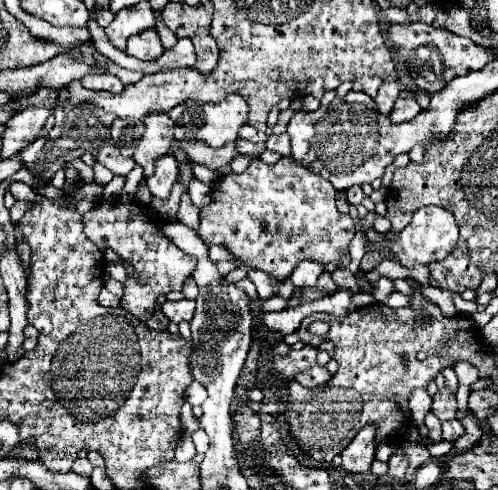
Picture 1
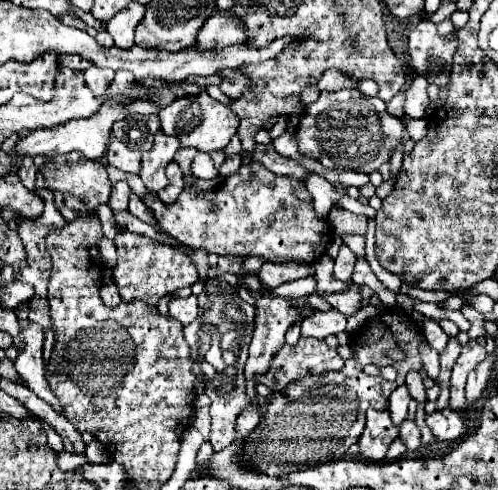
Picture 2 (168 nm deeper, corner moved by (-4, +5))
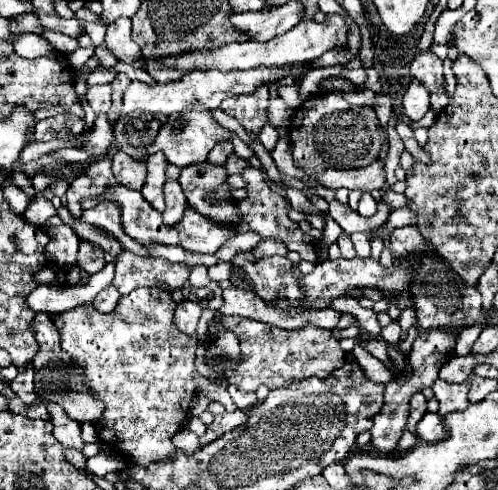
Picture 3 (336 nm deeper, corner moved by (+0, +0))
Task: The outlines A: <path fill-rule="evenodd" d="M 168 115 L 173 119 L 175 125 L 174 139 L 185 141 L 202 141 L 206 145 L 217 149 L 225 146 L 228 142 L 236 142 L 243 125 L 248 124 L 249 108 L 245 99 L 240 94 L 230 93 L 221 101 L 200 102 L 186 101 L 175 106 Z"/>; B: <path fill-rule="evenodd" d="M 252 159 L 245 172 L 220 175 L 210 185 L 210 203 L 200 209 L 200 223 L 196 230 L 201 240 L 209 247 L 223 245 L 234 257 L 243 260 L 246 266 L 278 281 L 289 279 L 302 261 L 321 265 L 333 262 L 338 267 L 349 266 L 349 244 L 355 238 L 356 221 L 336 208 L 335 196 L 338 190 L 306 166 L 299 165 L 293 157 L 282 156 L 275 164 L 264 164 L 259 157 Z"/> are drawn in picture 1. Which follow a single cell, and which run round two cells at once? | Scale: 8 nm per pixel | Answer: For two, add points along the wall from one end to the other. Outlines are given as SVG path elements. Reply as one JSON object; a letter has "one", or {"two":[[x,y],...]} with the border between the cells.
{"A":"one","B":"one"}

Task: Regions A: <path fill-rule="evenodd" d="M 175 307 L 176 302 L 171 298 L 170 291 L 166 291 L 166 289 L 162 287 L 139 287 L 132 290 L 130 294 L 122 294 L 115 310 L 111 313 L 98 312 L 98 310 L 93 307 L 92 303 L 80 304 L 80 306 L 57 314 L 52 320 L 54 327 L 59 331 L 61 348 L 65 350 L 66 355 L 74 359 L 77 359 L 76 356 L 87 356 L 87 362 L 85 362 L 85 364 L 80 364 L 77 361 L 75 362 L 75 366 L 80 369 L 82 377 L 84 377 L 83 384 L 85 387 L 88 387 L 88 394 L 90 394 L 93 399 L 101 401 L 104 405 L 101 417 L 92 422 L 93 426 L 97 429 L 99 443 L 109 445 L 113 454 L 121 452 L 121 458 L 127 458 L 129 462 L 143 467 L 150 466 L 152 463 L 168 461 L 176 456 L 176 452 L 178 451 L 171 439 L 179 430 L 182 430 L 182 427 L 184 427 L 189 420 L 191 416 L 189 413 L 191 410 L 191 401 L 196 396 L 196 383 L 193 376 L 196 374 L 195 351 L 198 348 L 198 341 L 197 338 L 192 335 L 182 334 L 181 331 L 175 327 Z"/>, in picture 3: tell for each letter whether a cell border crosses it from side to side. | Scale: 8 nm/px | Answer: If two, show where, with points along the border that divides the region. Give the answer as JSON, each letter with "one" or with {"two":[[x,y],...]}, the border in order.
{"A":"one"}

